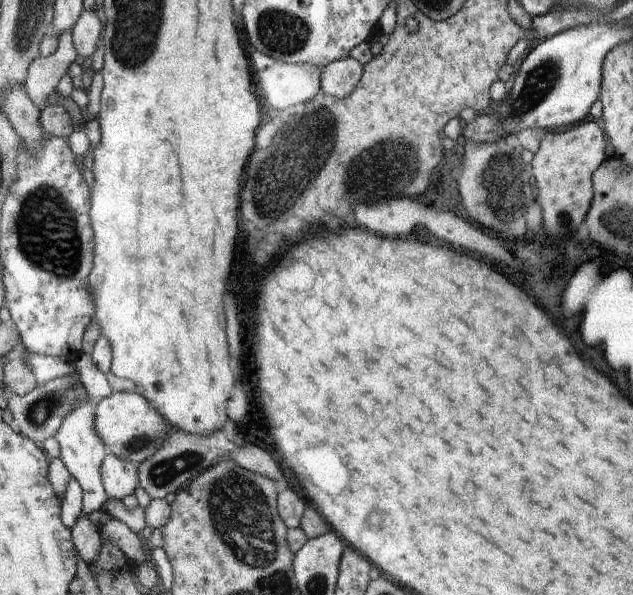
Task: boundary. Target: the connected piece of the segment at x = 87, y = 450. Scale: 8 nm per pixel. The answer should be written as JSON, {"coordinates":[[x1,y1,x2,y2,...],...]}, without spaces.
{"coordinates":[[88,395,83,404,77,405,63,419,63,423,56,432,56,439,60,446,60,459,65,463,69,474,77,480,82,488,82,512,85,515,97,510,103,510,105,502,110,496,104,489,101,476,101,465,108,455,105,445,94,429,94,408,97,399]]}

